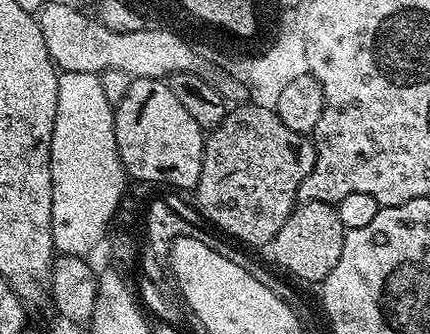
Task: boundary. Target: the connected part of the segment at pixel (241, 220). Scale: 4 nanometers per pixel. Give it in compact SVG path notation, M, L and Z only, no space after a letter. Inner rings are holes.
M239 105L228 110L227 115L206 136L203 145L201 177L193 189L195 203L203 215L215 227L227 235L248 243L251 247L266 248L274 239L277 229L285 225L299 199L299 186L315 164L315 144L308 136L293 133L287 128L274 110L254 105Z

